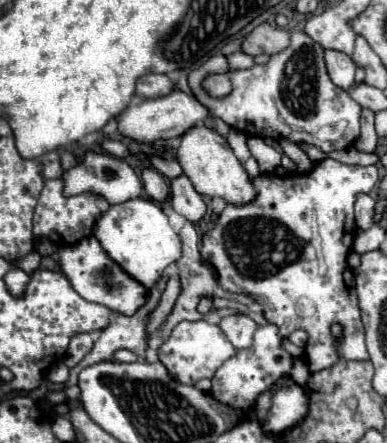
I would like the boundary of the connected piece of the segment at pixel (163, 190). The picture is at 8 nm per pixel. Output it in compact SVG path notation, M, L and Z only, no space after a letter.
M145 167L143 169L143 185L145 185L145 191L147 191L149 199L153 199L157 203L169 201L169 183L153 167Z

